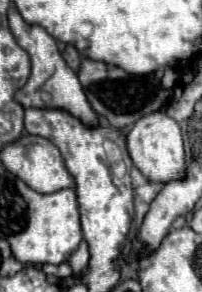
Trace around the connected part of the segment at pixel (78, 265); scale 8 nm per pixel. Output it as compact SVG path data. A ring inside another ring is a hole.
M83 241L83 243L79 245L79 249L77 249L77 251L71 255L71 259L69 259L69 265L71 265L73 273L77 275L77 273L81 273L81 271L85 269L87 261L89 261L89 249L87 249L87 243Z

